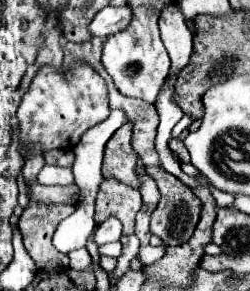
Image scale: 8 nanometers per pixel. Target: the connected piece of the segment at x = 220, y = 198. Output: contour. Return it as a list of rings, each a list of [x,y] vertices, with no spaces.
[[[208,183],[209,189],[219,208],[232,207],[234,204],[234,196],[232,194],[220,191]]]

